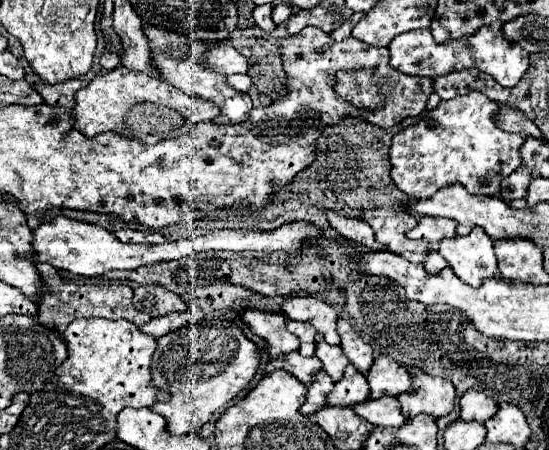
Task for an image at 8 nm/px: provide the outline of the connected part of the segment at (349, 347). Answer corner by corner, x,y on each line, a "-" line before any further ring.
347,320
337,322
337,332
341,336
341,348
343,348
345,356
349,358
349,362
359,372
367,374
373,364
373,348
359,338
359,334
353,330
353,326

